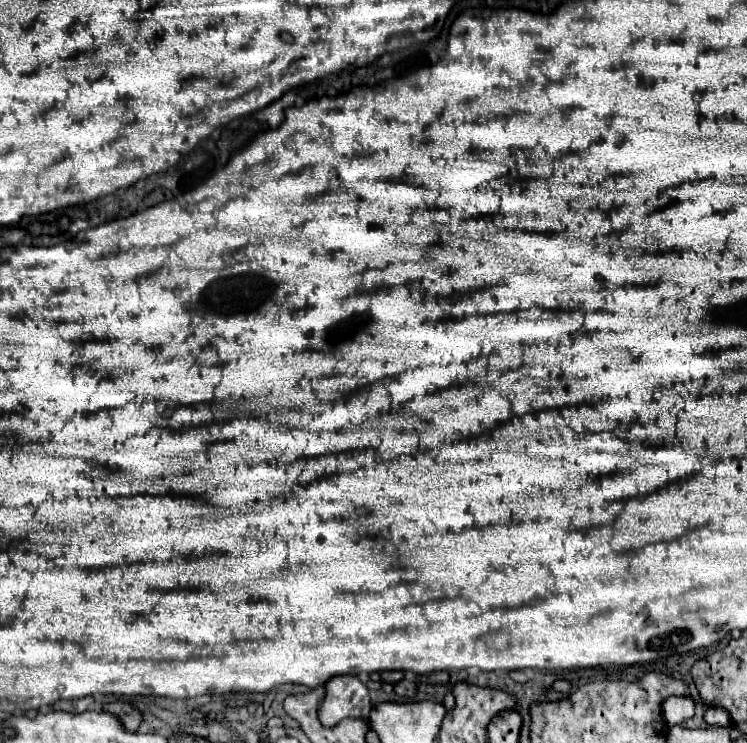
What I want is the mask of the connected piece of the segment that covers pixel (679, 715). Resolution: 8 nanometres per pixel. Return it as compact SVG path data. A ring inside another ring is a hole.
M670 696L662 702L662 718L668 726L682 724L694 716L694 700L690 696Z

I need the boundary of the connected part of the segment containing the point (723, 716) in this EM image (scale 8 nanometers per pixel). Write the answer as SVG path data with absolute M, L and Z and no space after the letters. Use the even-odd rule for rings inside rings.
M708 708L706 710L706 722L712 724L712 726L728 726L730 716L724 708Z

